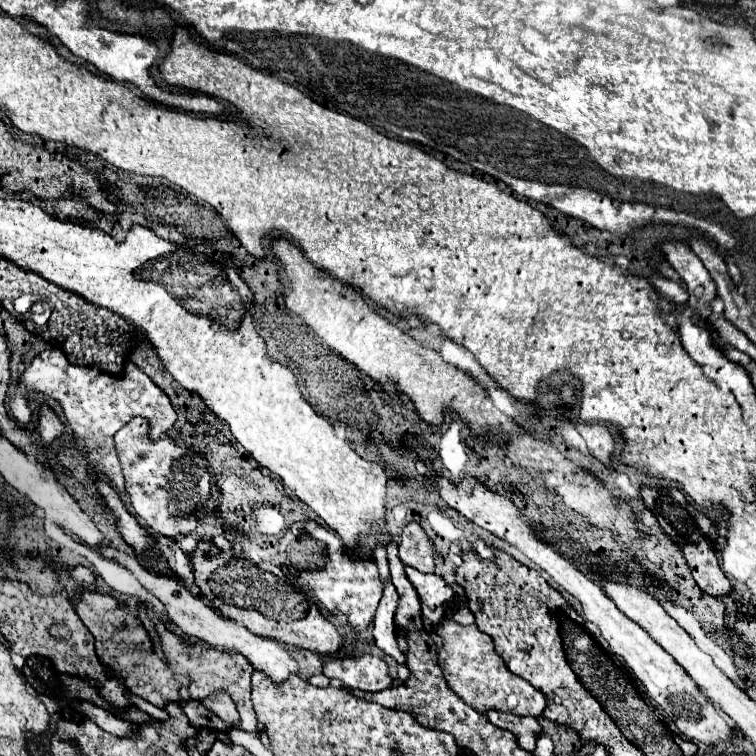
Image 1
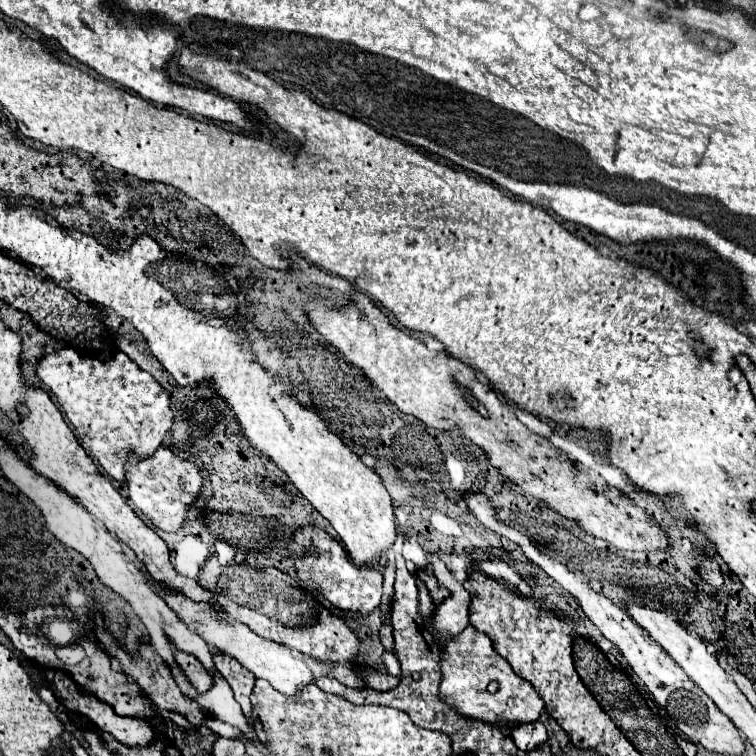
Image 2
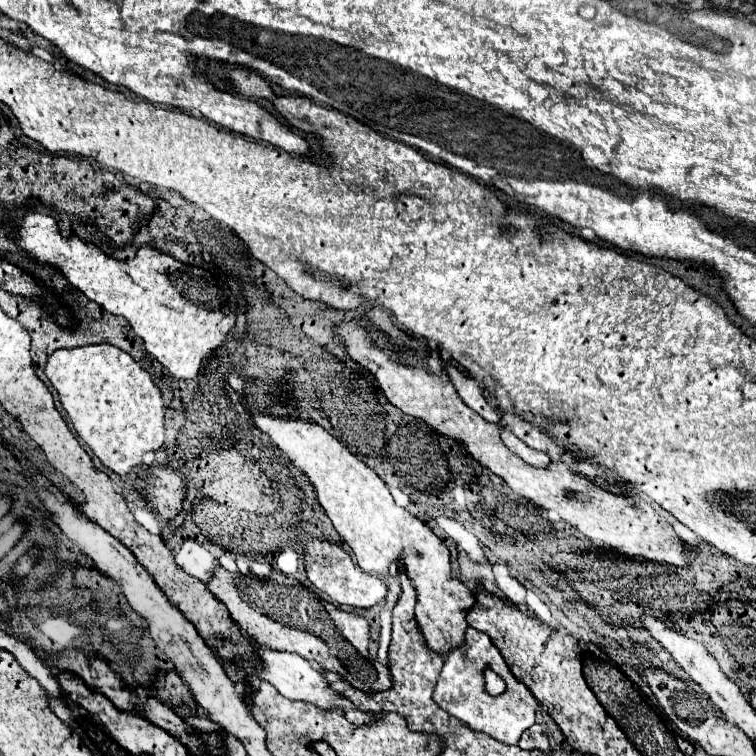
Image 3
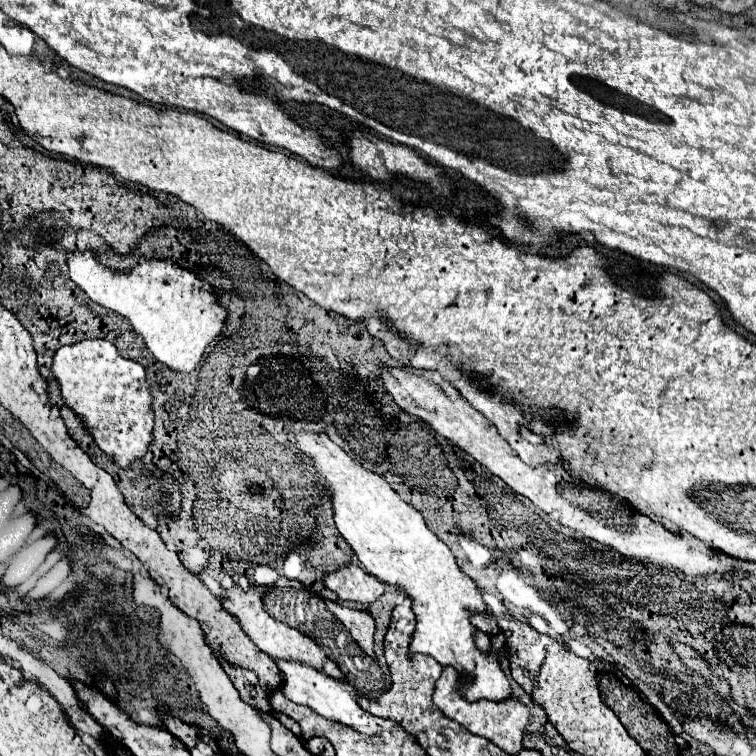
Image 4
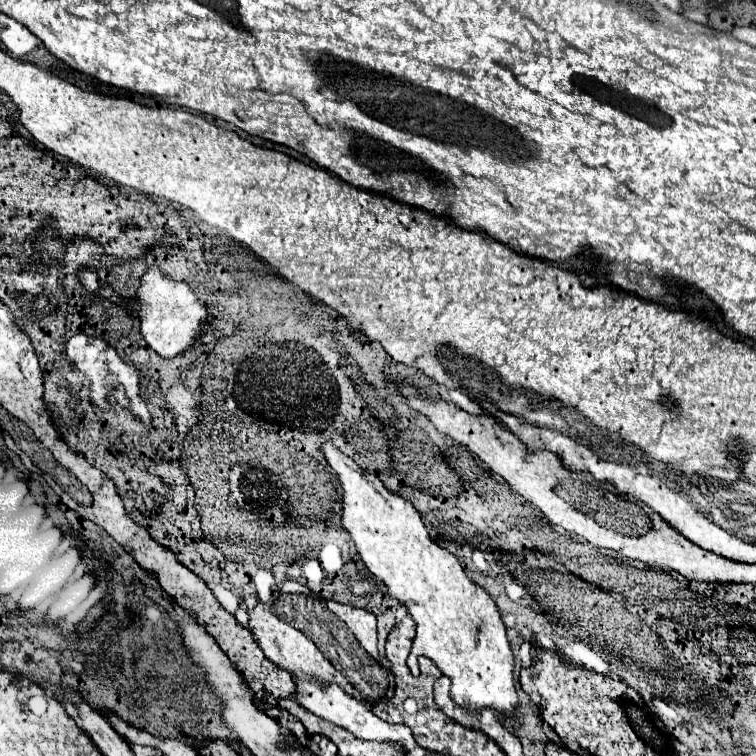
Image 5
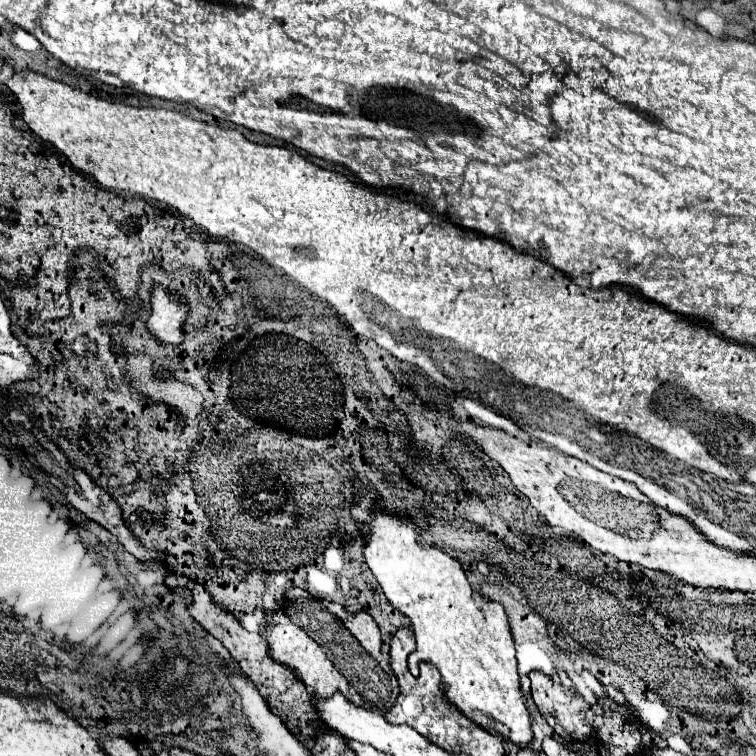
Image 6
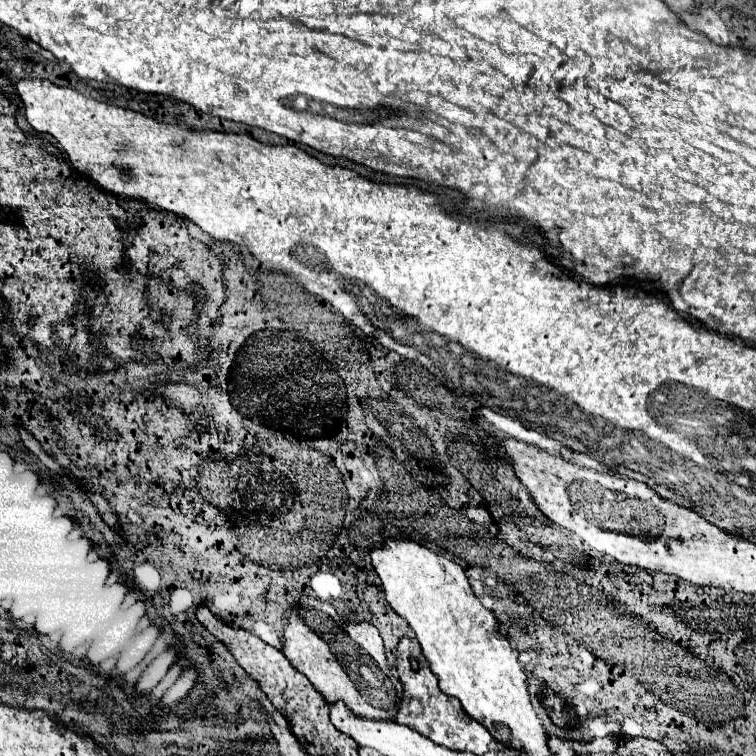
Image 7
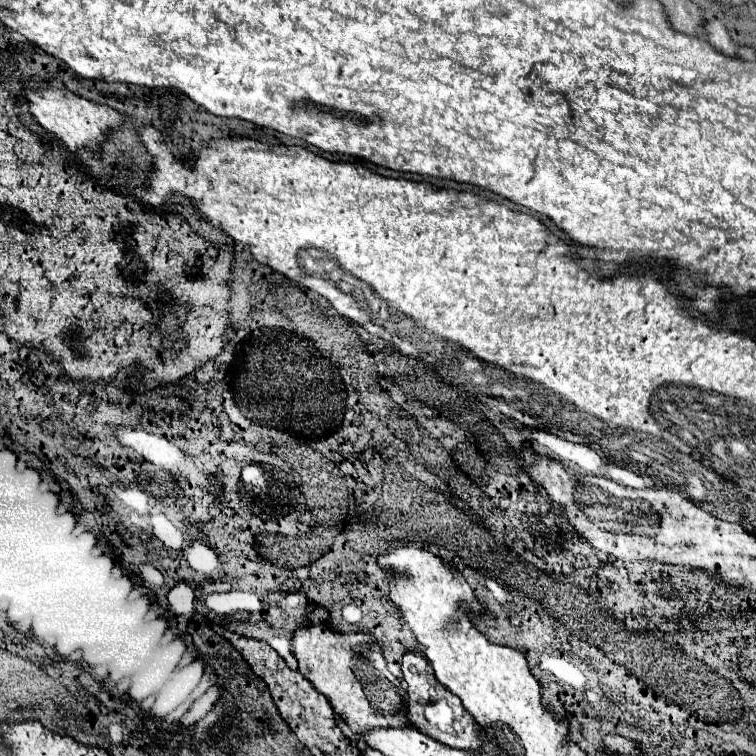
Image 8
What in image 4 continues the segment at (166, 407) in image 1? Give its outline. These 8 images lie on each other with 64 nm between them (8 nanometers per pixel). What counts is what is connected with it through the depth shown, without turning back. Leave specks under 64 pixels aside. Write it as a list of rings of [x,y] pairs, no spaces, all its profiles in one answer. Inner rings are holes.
[[[82,340],[72,346],[62,346],[56,350],[52,360],[52,378],[60,386],[60,394],[70,410],[78,416],[86,432],[92,436],[96,446],[114,460],[120,468],[130,468],[132,462],[140,460],[148,446],[154,442],[154,410],[152,410],[152,394],[150,384],[146,382],[144,368],[132,360],[118,354],[116,346],[108,340]]]

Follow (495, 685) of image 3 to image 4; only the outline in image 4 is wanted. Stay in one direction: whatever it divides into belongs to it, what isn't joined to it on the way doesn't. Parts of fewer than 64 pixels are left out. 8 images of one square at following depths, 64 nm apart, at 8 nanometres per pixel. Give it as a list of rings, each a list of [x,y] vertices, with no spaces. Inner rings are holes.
[[[286,430],[284,436],[298,454],[312,458],[312,466],[332,502],[334,524],[356,552],[364,570],[378,580],[404,588],[406,594],[412,596],[416,630],[410,650],[428,654],[442,666],[454,666],[466,680],[472,680],[468,686],[462,686],[466,698],[506,700],[512,694],[512,688],[496,660],[496,652],[476,652],[472,638],[476,628],[472,628],[470,616],[484,612],[486,604],[478,594],[476,584],[458,568],[450,548],[426,526],[422,514],[410,504],[404,504],[384,478],[366,470],[326,434]]]

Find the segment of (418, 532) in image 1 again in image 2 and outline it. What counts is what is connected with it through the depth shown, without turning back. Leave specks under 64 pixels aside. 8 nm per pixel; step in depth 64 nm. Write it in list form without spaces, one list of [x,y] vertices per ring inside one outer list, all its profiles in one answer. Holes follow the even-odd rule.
[[[406,536],[404,540],[404,550],[402,550],[402,556],[406,562],[414,564],[418,570],[428,570],[430,564],[428,564],[428,558],[422,550],[422,546],[416,542],[416,540],[410,540],[410,536]]]

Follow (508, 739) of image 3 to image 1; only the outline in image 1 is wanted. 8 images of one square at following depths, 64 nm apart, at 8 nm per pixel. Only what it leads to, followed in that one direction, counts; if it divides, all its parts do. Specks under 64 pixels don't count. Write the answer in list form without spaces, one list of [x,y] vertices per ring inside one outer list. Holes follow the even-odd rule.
[[[442,618],[440,624],[430,632],[436,650],[438,664],[444,672],[448,686],[472,708],[478,712],[486,712],[488,708],[496,708],[502,712],[512,712],[518,716],[534,716],[538,718],[546,706],[546,698],[520,676],[508,672],[504,662],[494,650],[492,638],[472,626],[460,626],[452,618]]]

